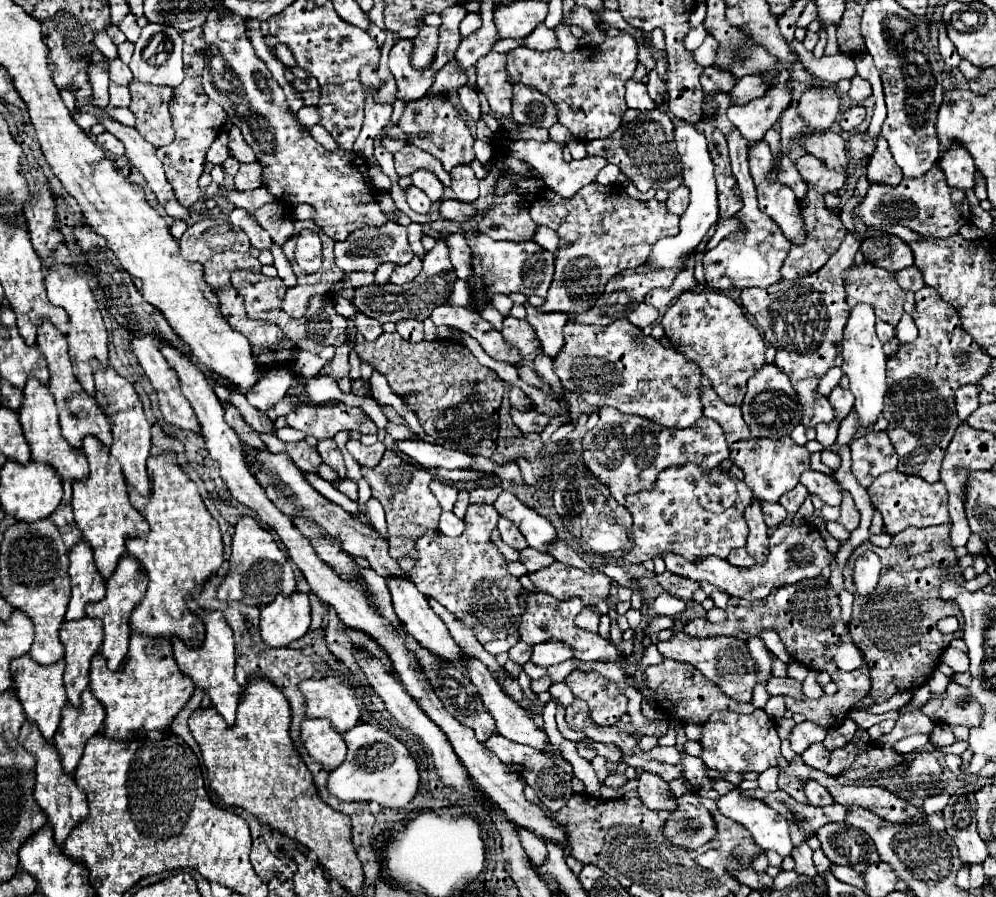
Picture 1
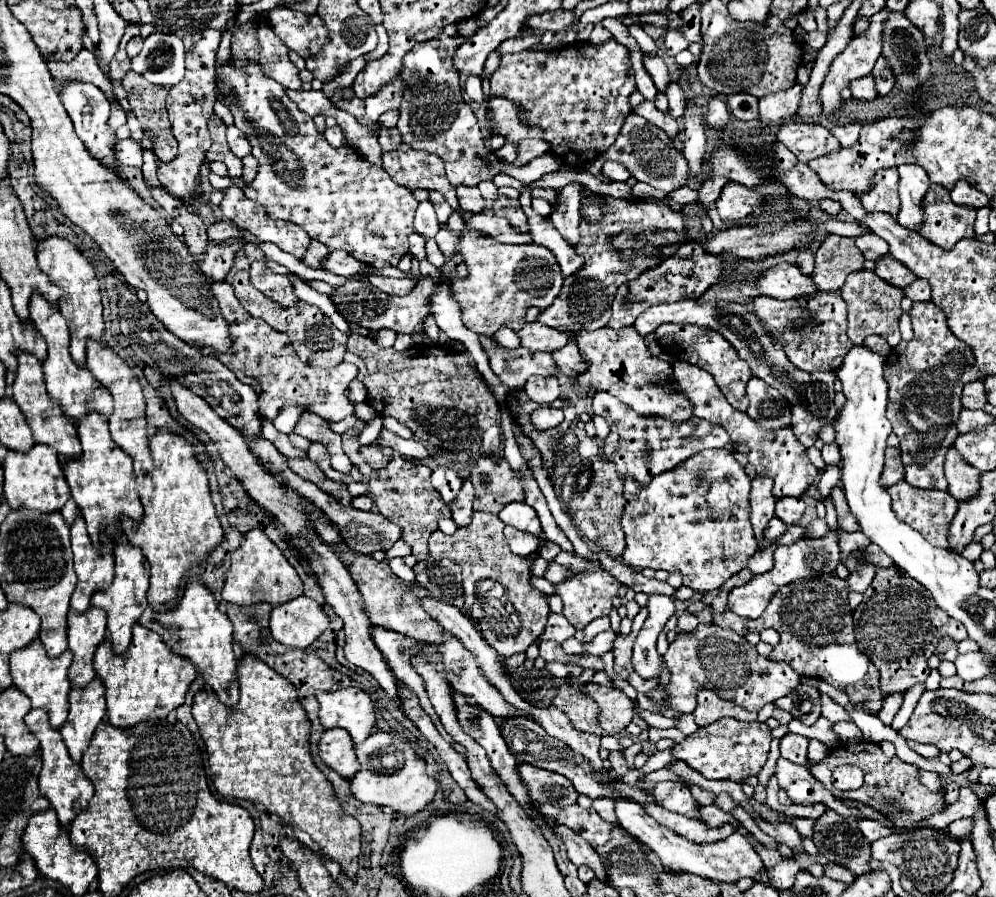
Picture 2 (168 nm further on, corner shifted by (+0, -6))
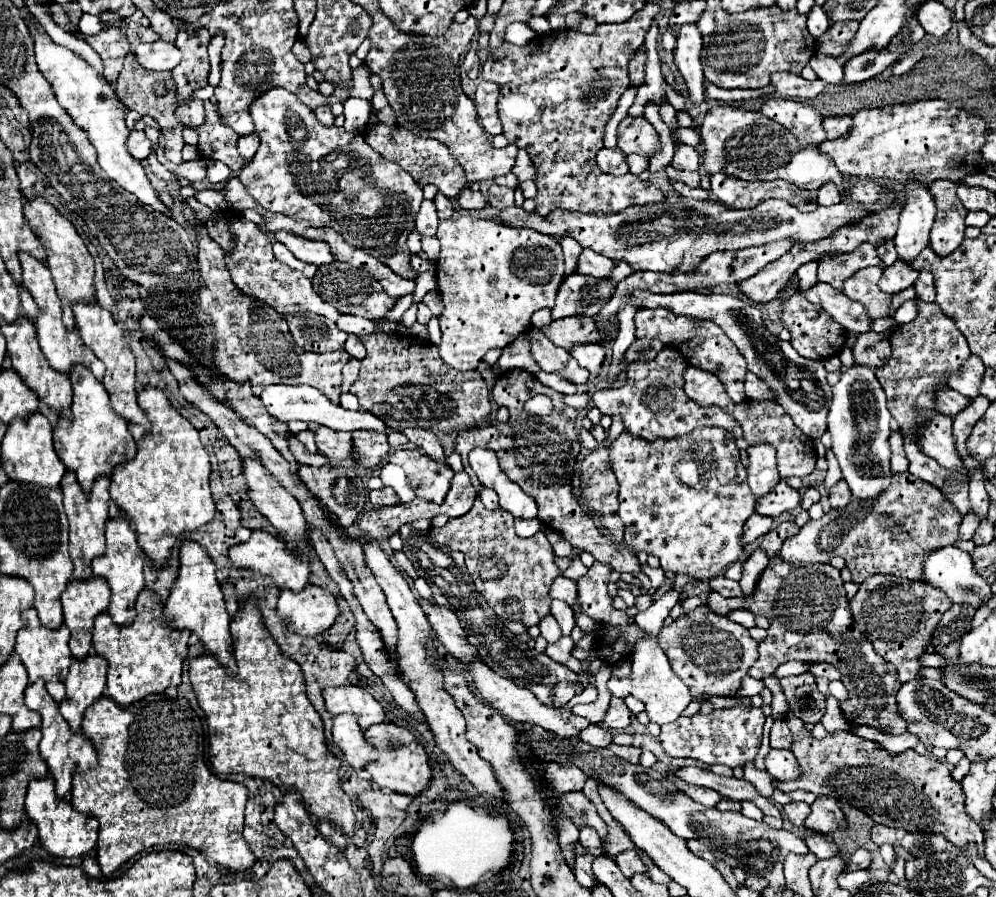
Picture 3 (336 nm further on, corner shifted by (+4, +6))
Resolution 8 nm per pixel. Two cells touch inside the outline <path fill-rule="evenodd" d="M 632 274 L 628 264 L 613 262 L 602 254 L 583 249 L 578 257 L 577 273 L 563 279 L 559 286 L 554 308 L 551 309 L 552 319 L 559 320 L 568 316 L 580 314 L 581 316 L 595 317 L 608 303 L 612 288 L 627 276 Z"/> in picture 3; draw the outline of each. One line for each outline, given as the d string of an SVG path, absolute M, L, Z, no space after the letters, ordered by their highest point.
M583 249L582 255L578 257L577 273L594 277L594 279L605 279L611 276L613 267L615 262L610 258L592 250Z
M615 262L611 276L605 279L594 279L588 275L573 274L563 279L559 286L552 319L559 320L568 316L595 317L608 303L612 288L632 274L628 264Z

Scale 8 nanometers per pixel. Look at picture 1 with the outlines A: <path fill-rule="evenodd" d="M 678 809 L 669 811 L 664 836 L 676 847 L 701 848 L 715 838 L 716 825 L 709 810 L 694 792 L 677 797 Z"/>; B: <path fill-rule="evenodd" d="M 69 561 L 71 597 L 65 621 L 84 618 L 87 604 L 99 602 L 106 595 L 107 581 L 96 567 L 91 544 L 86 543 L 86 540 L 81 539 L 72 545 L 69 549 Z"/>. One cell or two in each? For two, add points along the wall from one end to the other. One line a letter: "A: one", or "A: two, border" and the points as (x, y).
A: one
B: one

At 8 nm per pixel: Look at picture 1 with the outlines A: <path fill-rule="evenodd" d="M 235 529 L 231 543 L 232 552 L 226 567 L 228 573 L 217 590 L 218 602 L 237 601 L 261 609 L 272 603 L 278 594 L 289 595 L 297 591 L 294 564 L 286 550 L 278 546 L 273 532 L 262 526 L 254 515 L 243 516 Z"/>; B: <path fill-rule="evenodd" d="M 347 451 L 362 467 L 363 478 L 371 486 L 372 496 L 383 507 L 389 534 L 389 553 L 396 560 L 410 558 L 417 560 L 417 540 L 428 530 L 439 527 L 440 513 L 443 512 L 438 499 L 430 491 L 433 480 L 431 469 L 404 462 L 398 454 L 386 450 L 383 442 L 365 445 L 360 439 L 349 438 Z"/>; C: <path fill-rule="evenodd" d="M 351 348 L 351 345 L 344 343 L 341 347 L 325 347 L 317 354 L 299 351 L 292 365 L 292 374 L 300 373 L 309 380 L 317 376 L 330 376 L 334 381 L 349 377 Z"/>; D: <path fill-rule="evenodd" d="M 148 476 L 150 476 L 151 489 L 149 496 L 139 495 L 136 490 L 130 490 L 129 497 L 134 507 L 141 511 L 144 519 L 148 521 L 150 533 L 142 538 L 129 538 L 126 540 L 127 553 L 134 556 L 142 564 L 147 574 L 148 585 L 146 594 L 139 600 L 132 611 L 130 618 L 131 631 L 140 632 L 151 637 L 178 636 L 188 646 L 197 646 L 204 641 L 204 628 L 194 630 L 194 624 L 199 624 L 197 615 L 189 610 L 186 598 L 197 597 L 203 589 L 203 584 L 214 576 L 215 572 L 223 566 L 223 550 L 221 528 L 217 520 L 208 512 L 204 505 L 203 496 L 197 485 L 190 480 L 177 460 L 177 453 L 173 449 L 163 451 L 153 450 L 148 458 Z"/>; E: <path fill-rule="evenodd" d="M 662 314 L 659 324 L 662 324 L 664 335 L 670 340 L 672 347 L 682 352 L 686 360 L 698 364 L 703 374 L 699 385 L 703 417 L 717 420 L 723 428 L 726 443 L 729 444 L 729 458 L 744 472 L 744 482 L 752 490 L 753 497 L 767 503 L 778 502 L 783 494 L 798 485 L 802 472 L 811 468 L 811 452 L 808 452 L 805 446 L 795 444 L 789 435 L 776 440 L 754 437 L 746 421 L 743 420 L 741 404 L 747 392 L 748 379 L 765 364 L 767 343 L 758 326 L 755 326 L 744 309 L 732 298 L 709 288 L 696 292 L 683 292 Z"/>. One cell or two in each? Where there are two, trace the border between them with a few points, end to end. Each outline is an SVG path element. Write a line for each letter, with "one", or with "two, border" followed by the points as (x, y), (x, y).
A: one
B: two, border (386, 450), (376, 465), (362, 467)
C: two, border (337, 347), (330, 359), (319, 370), (318, 375)
D: one
E: two, border (703, 375), (725, 401), (740, 406)

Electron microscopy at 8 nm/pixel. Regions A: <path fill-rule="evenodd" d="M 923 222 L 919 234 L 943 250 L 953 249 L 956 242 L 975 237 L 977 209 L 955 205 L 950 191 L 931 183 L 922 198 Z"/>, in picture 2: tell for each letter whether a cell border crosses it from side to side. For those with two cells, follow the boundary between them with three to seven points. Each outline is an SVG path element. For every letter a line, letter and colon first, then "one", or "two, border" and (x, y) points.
A: one

